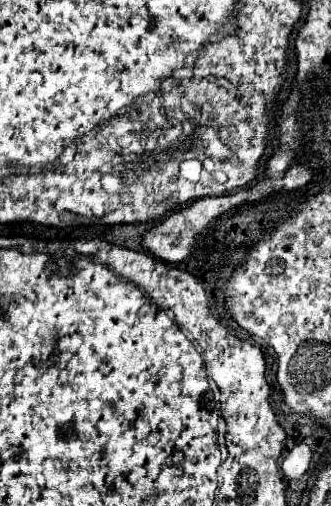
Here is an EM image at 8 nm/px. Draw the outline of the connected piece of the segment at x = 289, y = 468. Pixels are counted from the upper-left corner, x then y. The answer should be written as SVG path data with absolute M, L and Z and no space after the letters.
M298 443L298 445L294 445L294 447L288 451L288 455L286 455L286 459L282 461L280 469L282 469L282 473L284 473L288 479L300 479L300 477L308 471L310 461L312 461L310 447L304 445L304 443Z

